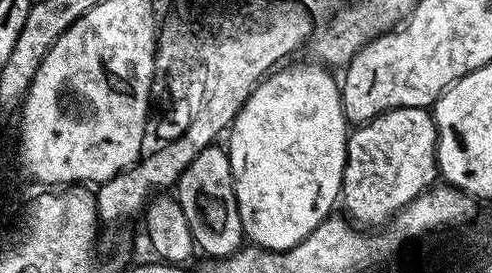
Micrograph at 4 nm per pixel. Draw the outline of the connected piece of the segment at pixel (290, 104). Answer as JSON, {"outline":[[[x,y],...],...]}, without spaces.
{"outline":[[[286,64],[284,67],[281,67],[286,67],[286,69],[278,68],[276,71],[270,72],[264,79],[258,81],[248,99],[243,103],[239,115],[233,120],[233,124],[227,130],[227,138],[229,137],[227,152],[229,154],[229,162],[231,163],[233,190],[235,191],[235,199],[237,200],[237,210],[239,211],[241,227],[244,236],[248,240],[250,237],[253,240],[250,242],[254,246],[263,249],[290,249],[291,247],[295,247],[295,243],[299,243],[311,231],[315,231],[315,227],[319,227],[319,223],[323,223],[323,219],[334,212],[333,204],[335,206],[338,204],[341,195],[341,180],[343,179],[343,171],[345,170],[345,147],[349,143],[345,112],[341,106],[341,87],[338,78],[333,78],[329,74],[332,72],[324,64],[312,64]]]}

